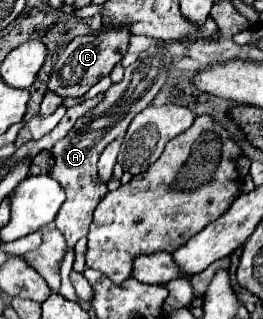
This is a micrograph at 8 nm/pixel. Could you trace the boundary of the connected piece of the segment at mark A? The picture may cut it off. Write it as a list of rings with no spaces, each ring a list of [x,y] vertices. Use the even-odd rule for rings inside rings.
[[[157,42],[157,44],[149,46],[147,50],[143,50],[139,54],[139,58],[131,66],[125,68],[125,78],[119,84],[113,84],[105,92],[103,102],[99,102],[89,114],[81,116],[81,120],[77,120],[77,124],[69,130],[69,134],[63,140],[59,140],[51,150],[55,156],[55,166],[51,168],[51,176],[67,192],[67,200],[63,202],[59,214],[55,216],[55,226],[61,230],[61,234],[67,240],[67,246],[69,246],[69,252],[65,254],[65,258],[61,262],[61,290],[59,290],[59,294],[69,300],[79,302],[75,296],[75,290],[71,286],[71,280],[69,280],[73,258],[75,258],[73,246],[77,244],[79,238],[85,238],[89,234],[93,210],[101,202],[101,198],[109,192],[107,186],[101,184],[97,178],[97,160],[107,144],[125,136],[135,114],[139,114],[143,108],[147,108],[151,104],[155,94],[163,88],[171,66],[173,66],[173,56],[169,54],[169,50],[165,48],[163,42]]]

